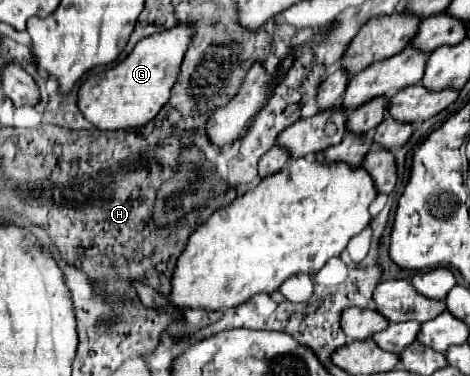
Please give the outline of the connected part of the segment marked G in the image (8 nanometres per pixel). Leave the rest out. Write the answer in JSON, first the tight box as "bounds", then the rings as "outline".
{"bounds":[78,21,194,129],"outline":[[[186,21],[138,41],[122,63],[100,73],[100,83],[96,83],[96,87],[88,81],[80,87],[78,105],[84,117],[96,129],[128,129],[152,121],[170,99],[170,91],[178,81],[180,65],[194,33],[194,21]]]}

